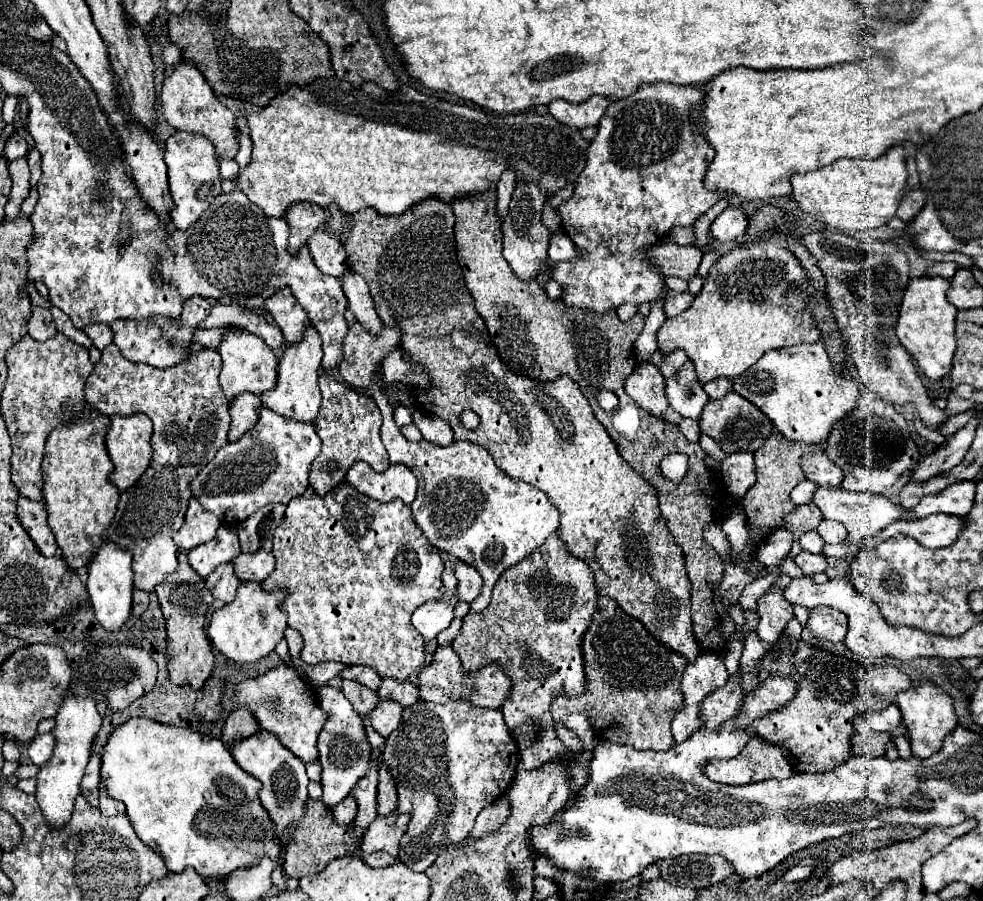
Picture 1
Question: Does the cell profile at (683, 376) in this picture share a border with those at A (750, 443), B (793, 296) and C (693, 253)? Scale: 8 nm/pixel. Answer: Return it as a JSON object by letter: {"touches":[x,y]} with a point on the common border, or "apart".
{"A":{"touches":[702,409]},"B":{"touches":[695,371]},"C":"apart"}

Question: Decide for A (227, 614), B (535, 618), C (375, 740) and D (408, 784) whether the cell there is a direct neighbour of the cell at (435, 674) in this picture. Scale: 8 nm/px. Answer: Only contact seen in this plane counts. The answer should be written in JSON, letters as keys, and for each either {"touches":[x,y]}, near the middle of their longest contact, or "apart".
{"A":"apart","B":{"touches":[484,666]},"C":"apart","D":{"touches":[460,700]}}

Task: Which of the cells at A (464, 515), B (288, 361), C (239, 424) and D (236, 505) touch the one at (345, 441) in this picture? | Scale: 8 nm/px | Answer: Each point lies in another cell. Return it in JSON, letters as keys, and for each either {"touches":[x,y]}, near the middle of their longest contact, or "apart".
{"A":{"touches":[380,426]},"B":{"touches":[321,398]},"C":"apart","D":{"touches":[316,456]}}

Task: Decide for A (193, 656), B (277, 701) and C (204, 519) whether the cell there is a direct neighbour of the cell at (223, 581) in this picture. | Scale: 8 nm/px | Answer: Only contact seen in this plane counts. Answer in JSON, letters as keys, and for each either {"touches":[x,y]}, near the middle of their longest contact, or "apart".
{"A":{"touches":[208,590]},"B":"apart","C":"apart"}

